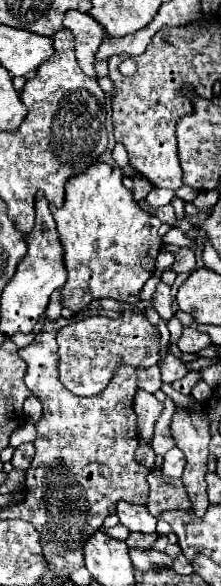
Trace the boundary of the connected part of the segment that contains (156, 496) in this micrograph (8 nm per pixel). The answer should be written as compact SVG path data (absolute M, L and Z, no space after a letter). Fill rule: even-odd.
M155 469L147 475L147 485L149 485L147 509L151 515L159 517L161 511L191 509L191 501L187 497L187 491L185 491L181 479L167 477Z

